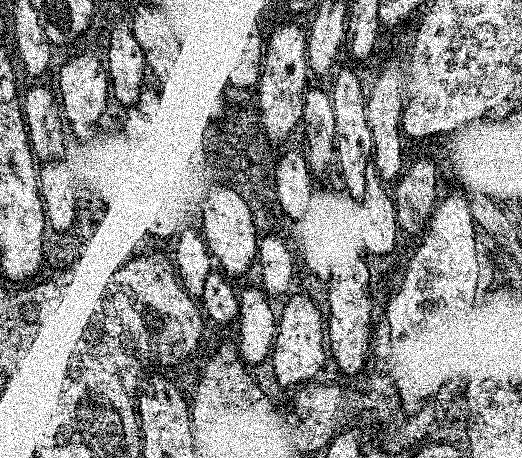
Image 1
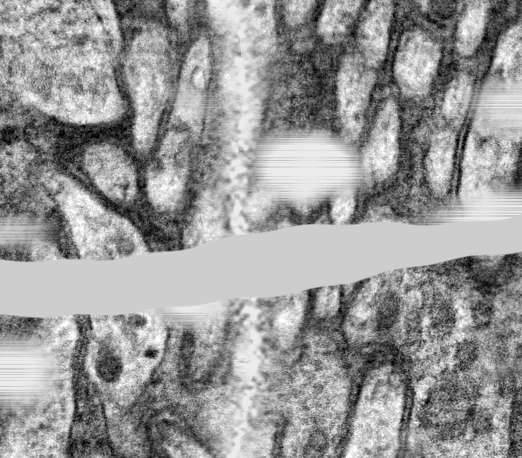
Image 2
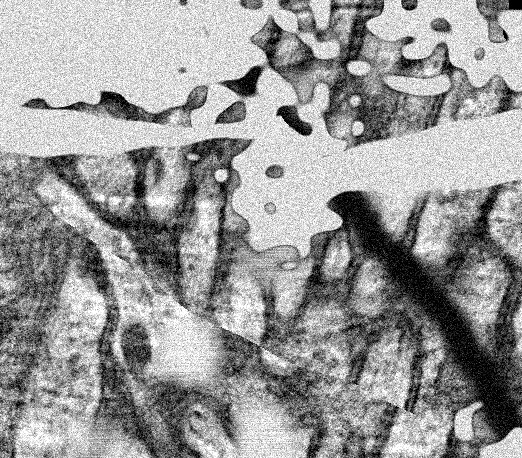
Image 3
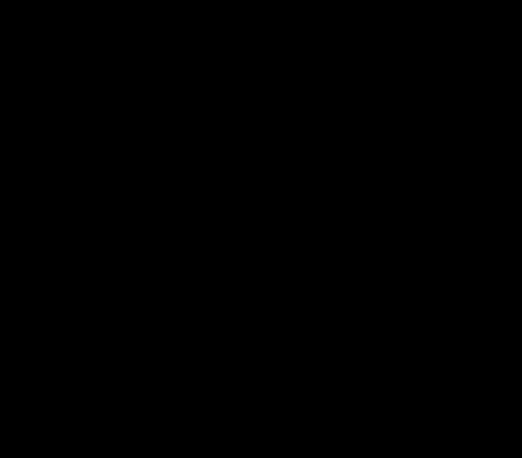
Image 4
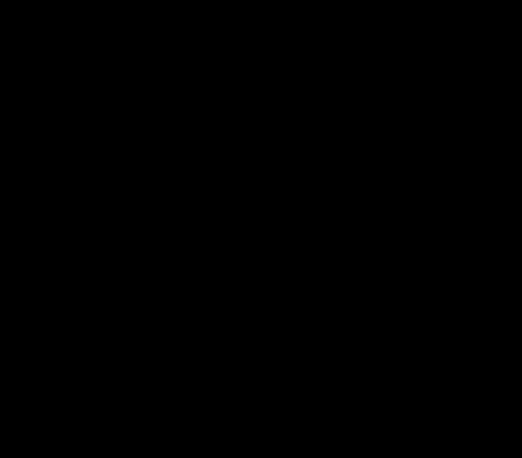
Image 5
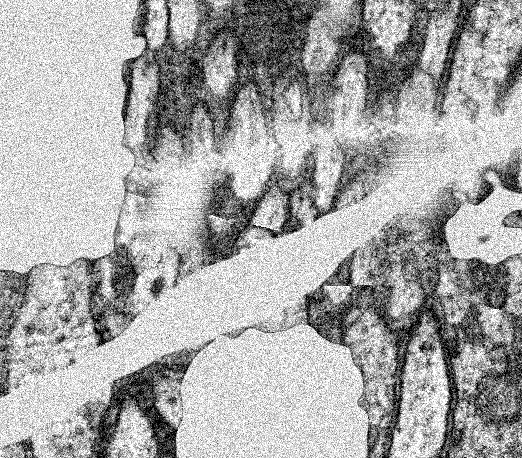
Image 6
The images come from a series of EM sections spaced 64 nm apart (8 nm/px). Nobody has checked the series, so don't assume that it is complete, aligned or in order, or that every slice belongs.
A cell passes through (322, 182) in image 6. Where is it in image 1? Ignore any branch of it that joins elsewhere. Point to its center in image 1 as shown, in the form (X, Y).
(192, 262)

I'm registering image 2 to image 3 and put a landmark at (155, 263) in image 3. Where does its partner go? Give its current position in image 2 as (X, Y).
(158, 243)

